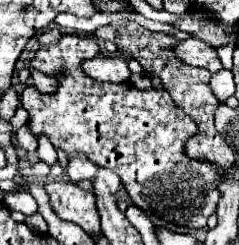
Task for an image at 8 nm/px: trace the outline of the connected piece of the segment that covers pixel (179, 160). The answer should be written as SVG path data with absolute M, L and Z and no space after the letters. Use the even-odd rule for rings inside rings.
M63 35L57 45L43 47L37 51L31 65L45 73L53 75L59 81L59 91L55 95L43 95L35 87L27 87L21 93L21 103L29 111L29 125L35 135L45 133L55 149L63 149L67 157L75 153L85 153L89 161L99 167L107 167L121 177L123 187L127 189L133 203L143 209L147 215L157 217L165 223L185 225L191 229L207 227L207 217L217 211L219 191L215 189L217 171L213 163L203 163L189 159L183 155L183 147L191 135L195 135L197 125L175 107L173 99L167 95L165 89L137 89L133 83L99 83L85 75L81 69L81 61L91 59L99 53L99 45L93 37L77 37L77 35ZM65 67L63 75L57 71Z

